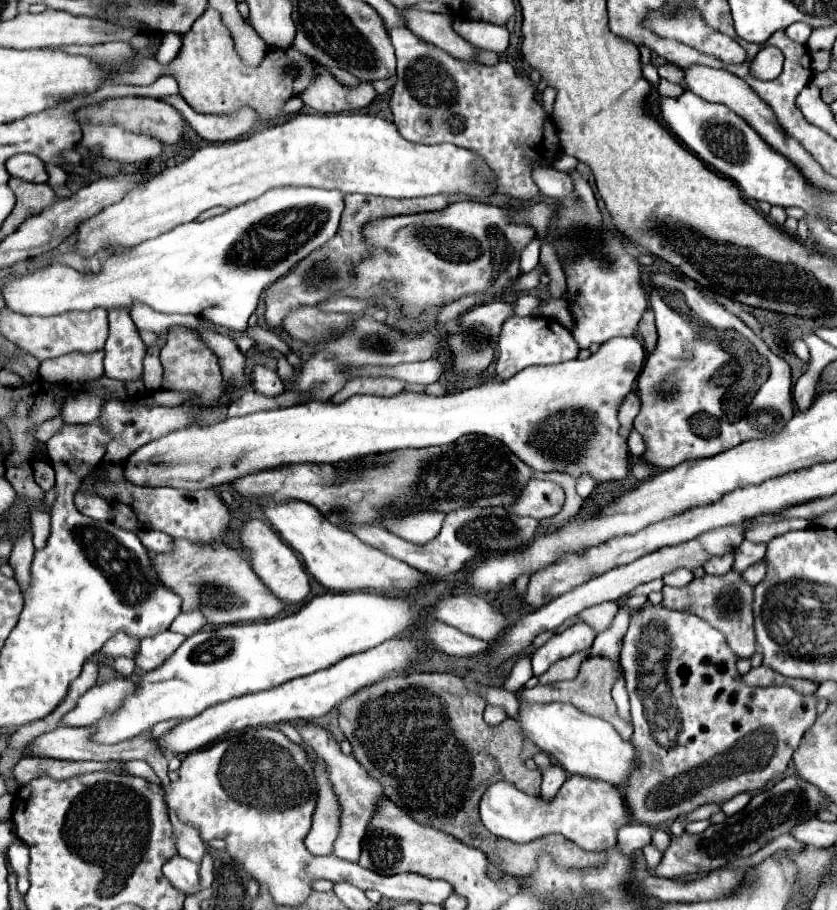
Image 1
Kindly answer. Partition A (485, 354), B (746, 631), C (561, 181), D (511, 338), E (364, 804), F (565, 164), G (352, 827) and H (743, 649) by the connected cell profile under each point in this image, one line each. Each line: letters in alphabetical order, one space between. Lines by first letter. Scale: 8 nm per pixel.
A
B H
C
D
E G
F

